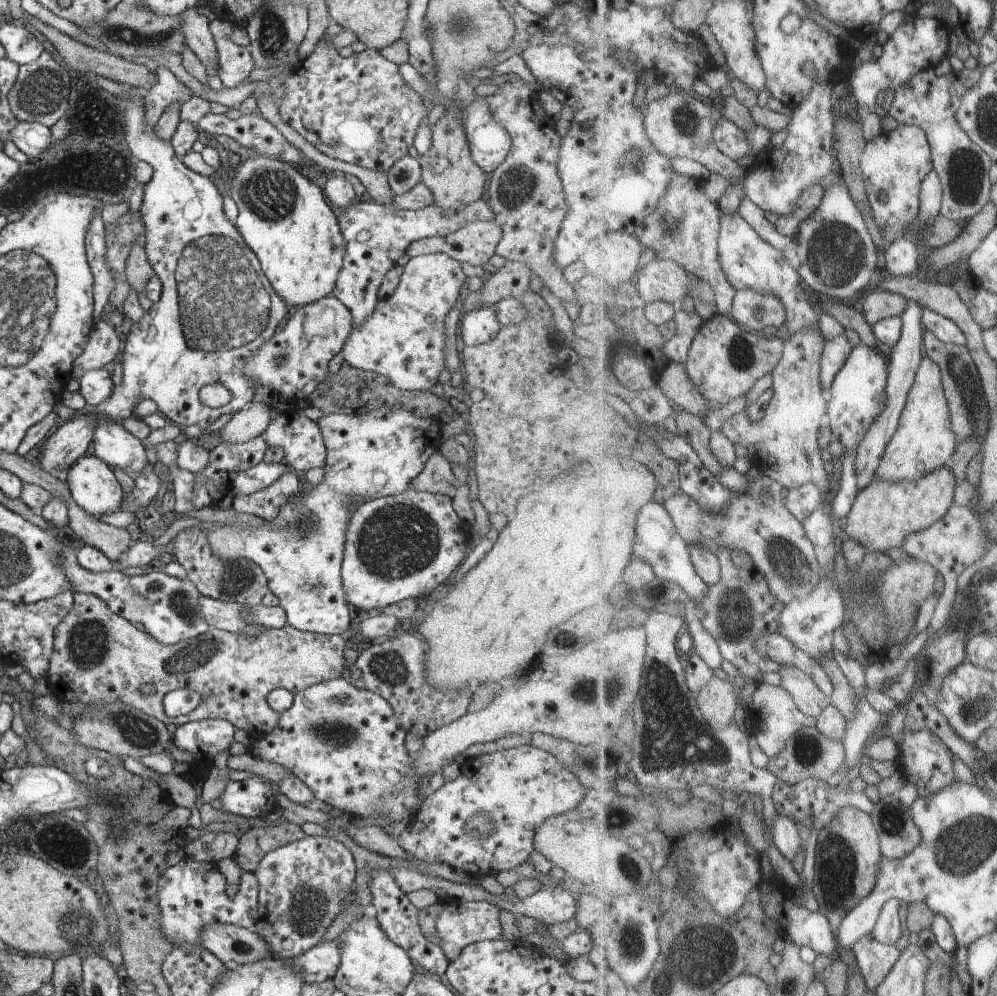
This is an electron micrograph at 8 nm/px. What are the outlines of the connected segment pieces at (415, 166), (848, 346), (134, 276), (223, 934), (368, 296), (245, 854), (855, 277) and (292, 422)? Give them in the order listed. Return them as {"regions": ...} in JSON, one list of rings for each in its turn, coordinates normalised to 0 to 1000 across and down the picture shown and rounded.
{"regions":[[[[407,155],[388,172],[388,191],[394,196],[412,193],[417,185],[422,184],[422,174],[420,159]]],[[[849,335],[829,343],[828,354],[824,363],[826,367],[824,382],[830,393],[837,389],[841,376],[847,371],[847,367],[851,365],[857,351],[857,345]]],[[[135,242],[128,261],[126,261],[126,282],[129,288],[136,291],[139,303],[144,311],[148,313],[152,307],[152,301],[146,297],[146,285],[155,276],[154,269],[148,263],[143,243]]],[[[211,926],[199,936],[201,949],[215,958],[216,963],[223,967],[249,968],[259,966],[269,960],[270,949],[261,944],[255,934],[236,930],[235,928],[222,928]]],[[[356,200],[349,208],[344,209],[338,220],[346,242],[346,257],[332,297],[345,305],[353,317],[353,329],[359,329],[375,314],[386,275],[397,266],[411,245],[423,239],[445,238],[476,220],[496,221],[496,217],[490,205],[483,200],[459,213],[443,210],[435,205],[420,211],[408,211],[387,208],[374,201],[366,203]]],[[[292,824],[281,829],[252,830],[240,841],[235,863],[245,876],[255,877],[263,861],[275,854],[275,851],[282,851],[307,839],[302,829]]],[[[847,174],[841,185],[829,189],[824,207],[818,211],[814,219],[810,219],[804,225],[802,237],[783,235],[768,217],[768,211],[751,198],[746,201],[742,211],[744,217],[756,229],[760,229],[764,238],[784,253],[788,253],[788,257],[795,263],[795,267],[800,269],[800,273],[806,277],[813,290],[841,300],[857,299],[861,293],[871,288],[871,285],[877,283],[877,279],[881,277],[879,273],[883,270],[884,251],[881,251],[871,223],[849,185],[849,178]]],[[[299,412],[293,413],[290,417],[279,415],[279,418],[270,425],[264,439],[270,449],[280,448],[284,450],[285,465],[295,474],[308,474],[311,471],[326,470],[327,468],[329,456],[327,448],[324,446],[320,427]]]]}

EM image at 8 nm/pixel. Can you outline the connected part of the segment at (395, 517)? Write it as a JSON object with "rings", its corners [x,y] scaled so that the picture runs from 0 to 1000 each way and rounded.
{"rings":[[[413,490],[399,498],[381,499],[361,507],[351,520],[342,582],[346,600],[364,617],[383,614],[393,606],[439,594],[447,582],[465,563],[472,548],[473,528],[462,522],[446,497],[417,494]]]}

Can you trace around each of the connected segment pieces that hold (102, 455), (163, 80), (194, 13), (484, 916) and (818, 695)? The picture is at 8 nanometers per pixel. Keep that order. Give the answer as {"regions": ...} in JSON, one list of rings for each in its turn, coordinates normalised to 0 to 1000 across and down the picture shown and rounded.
{"regions":[[[[98,422],[94,428],[94,454],[97,460],[112,471],[118,469],[128,476],[136,476],[148,468],[143,444],[113,422]]],[[[164,66],[155,68],[158,82],[149,91],[144,92],[146,127],[155,128],[164,113],[166,106],[175,102],[188,102],[194,92],[178,79]]],[[[198,7],[185,10],[180,16],[186,44],[201,59],[210,72],[220,69],[220,52],[211,31],[211,23],[205,14],[199,14]]],[[[461,902],[443,905],[444,914],[437,923],[437,940],[441,943],[441,952],[450,965],[455,966],[463,954],[475,946],[487,942],[502,942],[504,930],[501,925],[501,912],[488,906],[469,906]]],[[[788,667],[783,676],[786,679],[785,690],[798,701],[802,712],[808,717],[822,722],[828,711],[836,707],[835,698],[826,695],[806,673]]]]}

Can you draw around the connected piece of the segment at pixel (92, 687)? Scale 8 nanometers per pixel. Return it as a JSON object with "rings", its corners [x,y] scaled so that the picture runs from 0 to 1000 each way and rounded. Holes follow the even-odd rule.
{"rings":[[[73,596],[74,608],[53,637],[53,655],[50,661],[46,682],[54,695],[64,695],[69,700],[79,702],[83,706],[89,706],[90,699],[81,701],[82,695],[96,697],[96,704],[122,703],[123,707],[142,713],[148,719],[160,723],[162,727],[175,727],[178,731],[192,724],[206,722],[224,722],[231,725],[236,732],[245,733],[251,743],[263,742],[275,729],[279,727],[281,716],[271,711],[268,699],[276,692],[284,691],[294,698],[309,689],[320,687],[333,681],[348,679],[346,672],[345,652],[352,646],[345,644],[341,638],[325,638],[312,634],[301,634],[287,628],[283,632],[274,632],[267,629],[261,632],[257,638],[248,635],[228,635],[210,631],[196,641],[181,643],[177,648],[161,647],[148,635],[138,633],[132,624],[118,618],[94,596]],[[142,689],[154,689],[154,695],[142,696]],[[191,691],[199,697],[203,697],[203,705],[200,709],[185,720],[171,721],[166,719],[163,711],[164,699],[169,695]]]}

